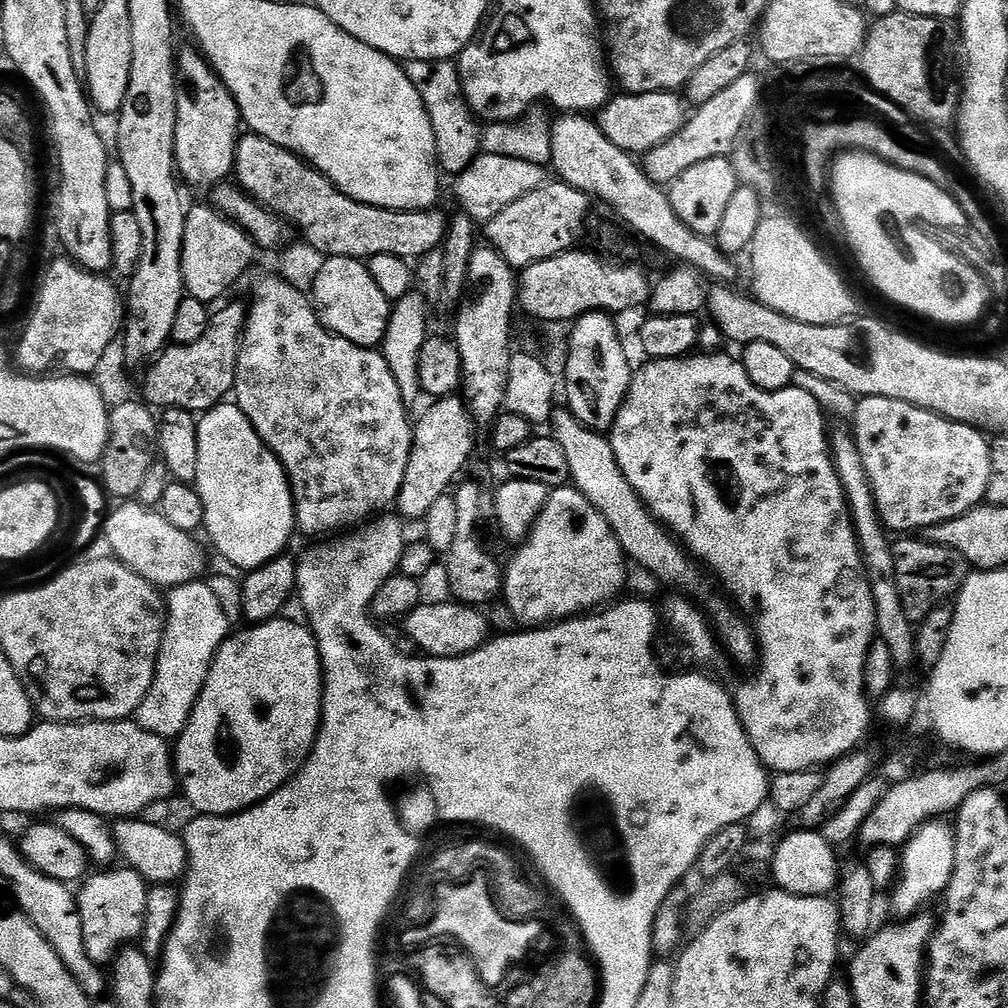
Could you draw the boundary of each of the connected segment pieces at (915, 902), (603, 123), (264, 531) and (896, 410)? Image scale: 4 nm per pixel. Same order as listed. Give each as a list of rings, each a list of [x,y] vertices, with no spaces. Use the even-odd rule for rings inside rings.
[[[939,818],[922,825],[902,848],[902,859],[900,861],[902,875],[890,892],[892,908],[900,915],[897,917],[911,918],[921,910],[927,909],[924,907],[936,895],[939,897],[941,894],[947,893],[948,883],[954,874],[954,866],[956,865],[954,862],[956,838],[953,825],[943,823],[946,822]]]
[[[647,92],[646,94],[616,94],[598,113],[602,134],[624,152],[647,154],[674,138],[684,129],[690,112],[676,92]]]
[[[221,402],[208,412],[203,413],[198,420],[198,474],[196,475],[196,483],[194,485],[196,493],[202,498],[202,506],[204,507],[204,527],[203,531],[208,532],[208,536],[212,539],[214,547],[220,551],[220,556],[224,560],[229,560],[236,568],[244,568],[243,570],[251,570],[253,568],[261,568],[263,564],[268,564],[272,560],[285,555],[289,551],[288,543],[292,540],[292,535],[297,535],[296,527],[296,497],[292,495],[292,484],[288,480],[288,471],[282,466],[282,462],[268,449],[266,442],[258,434],[258,430],[254,430],[254,426],[250,422],[250,418],[246,418],[244,411],[234,402]]]
[[[865,396],[857,403],[856,415],[851,417],[850,424],[858,454],[862,454],[862,466],[866,466],[866,474],[874,490],[878,514],[889,533],[916,534],[923,529],[950,522],[985,503],[990,486],[992,446],[981,429],[948,420],[910,402],[898,402],[898,398],[877,396]]]

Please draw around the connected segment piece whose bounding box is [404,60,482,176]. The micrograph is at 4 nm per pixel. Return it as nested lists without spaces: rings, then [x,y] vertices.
[[[410,60],[404,64],[404,73],[410,82],[414,83],[414,88],[418,90],[427,113],[430,114],[431,125],[434,126],[434,136],[432,142],[437,161],[441,169],[450,176],[457,176],[464,172],[475,160],[481,151],[482,132],[481,123],[477,120],[464,97],[464,88],[461,86],[459,67],[453,61],[447,60]]]

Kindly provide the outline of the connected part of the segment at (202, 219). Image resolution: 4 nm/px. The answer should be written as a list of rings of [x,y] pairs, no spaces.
[[[205,204],[188,208],[186,230],[182,238],[182,278],[187,295],[212,306],[215,300],[223,301],[223,296],[243,278],[244,271],[258,255],[258,249],[248,233],[220,215],[215,207]]]

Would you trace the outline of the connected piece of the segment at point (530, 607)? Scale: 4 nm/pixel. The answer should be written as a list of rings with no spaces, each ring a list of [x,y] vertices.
[[[575,486],[549,491],[546,506],[537,518],[532,533],[515,552],[516,557],[503,569],[502,600],[512,611],[514,619],[524,626],[547,626],[603,609],[621,595],[619,592],[628,580],[628,572],[624,569],[626,557],[618,538],[614,538],[614,530],[610,530],[606,518],[602,518],[602,514],[590,506],[590,502]]]

